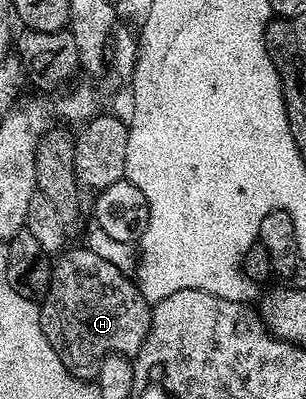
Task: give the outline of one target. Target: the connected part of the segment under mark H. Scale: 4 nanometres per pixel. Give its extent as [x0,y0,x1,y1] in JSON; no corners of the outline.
[40,249,151,380]

